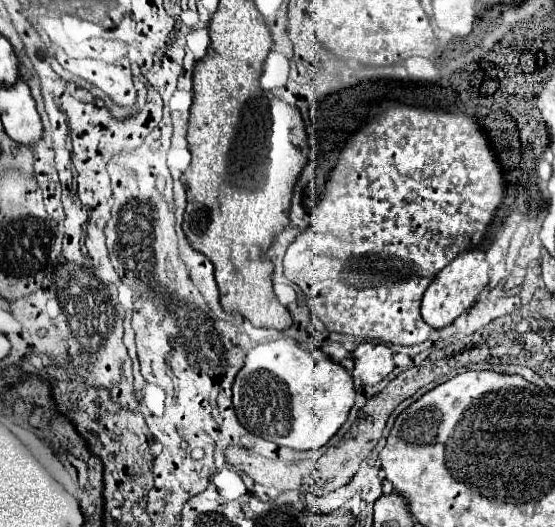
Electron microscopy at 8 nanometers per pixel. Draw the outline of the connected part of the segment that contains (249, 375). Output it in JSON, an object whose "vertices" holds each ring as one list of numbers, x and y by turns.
{"vertices":[[290,337,256,345,246,355,232,391,236,417,248,431,298,451,324,447,346,423,354,405,352,375,320,349,302,349]]}

